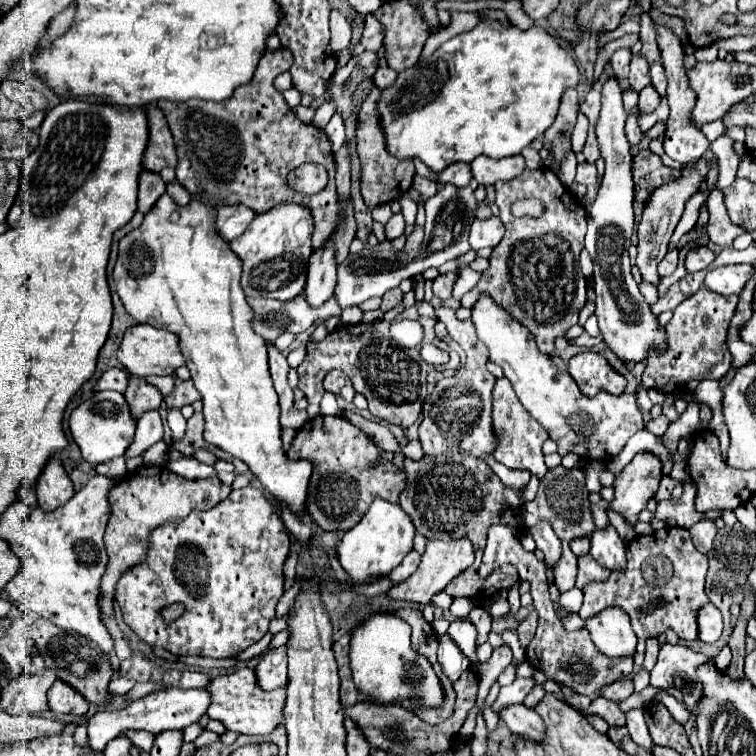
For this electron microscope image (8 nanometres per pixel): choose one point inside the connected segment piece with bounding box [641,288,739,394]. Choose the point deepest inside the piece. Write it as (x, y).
(699, 324)

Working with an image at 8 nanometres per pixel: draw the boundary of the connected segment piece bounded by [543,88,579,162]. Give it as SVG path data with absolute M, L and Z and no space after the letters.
M567 88L561 96L561 104L559 104L559 112L557 112L555 122L543 134L543 144L545 144L545 148L553 150L557 162L561 162L563 154L567 150L571 150L571 130L575 126L577 114L579 114L577 90Z

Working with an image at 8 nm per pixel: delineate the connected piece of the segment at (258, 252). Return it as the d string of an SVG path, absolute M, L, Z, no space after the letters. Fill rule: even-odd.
M279 204L273 212L255 216L241 238L235 238L229 248L243 262L243 292L245 296L271 296L275 300L293 300L303 292L311 248L311 214L299 204Z

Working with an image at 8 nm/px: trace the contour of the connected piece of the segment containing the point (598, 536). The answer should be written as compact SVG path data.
M613 526L605 530L597 530L591 540L591 556L607 570L623 572L627 558L625 558L625 544L619 538Z

